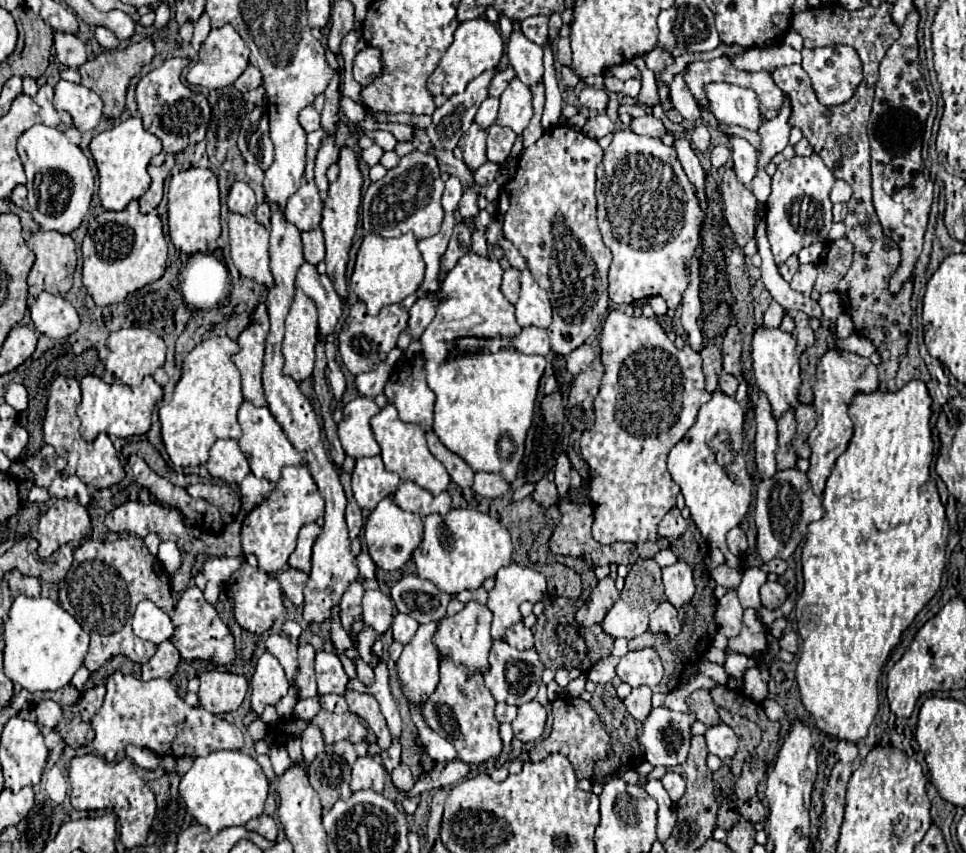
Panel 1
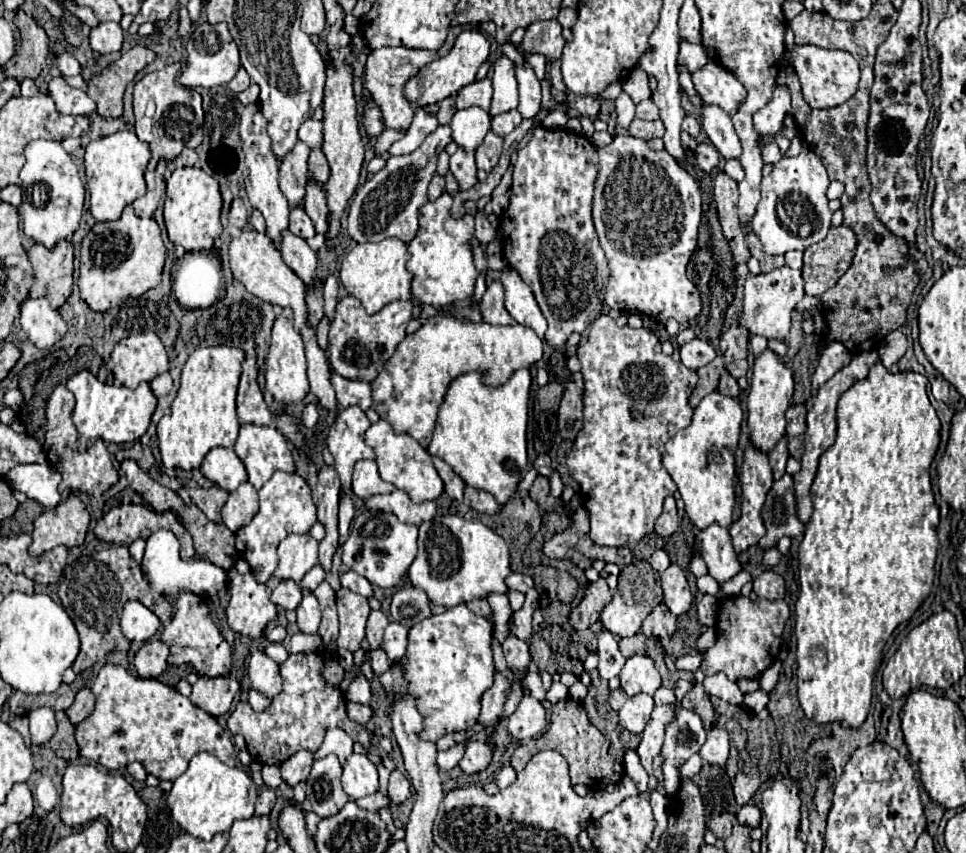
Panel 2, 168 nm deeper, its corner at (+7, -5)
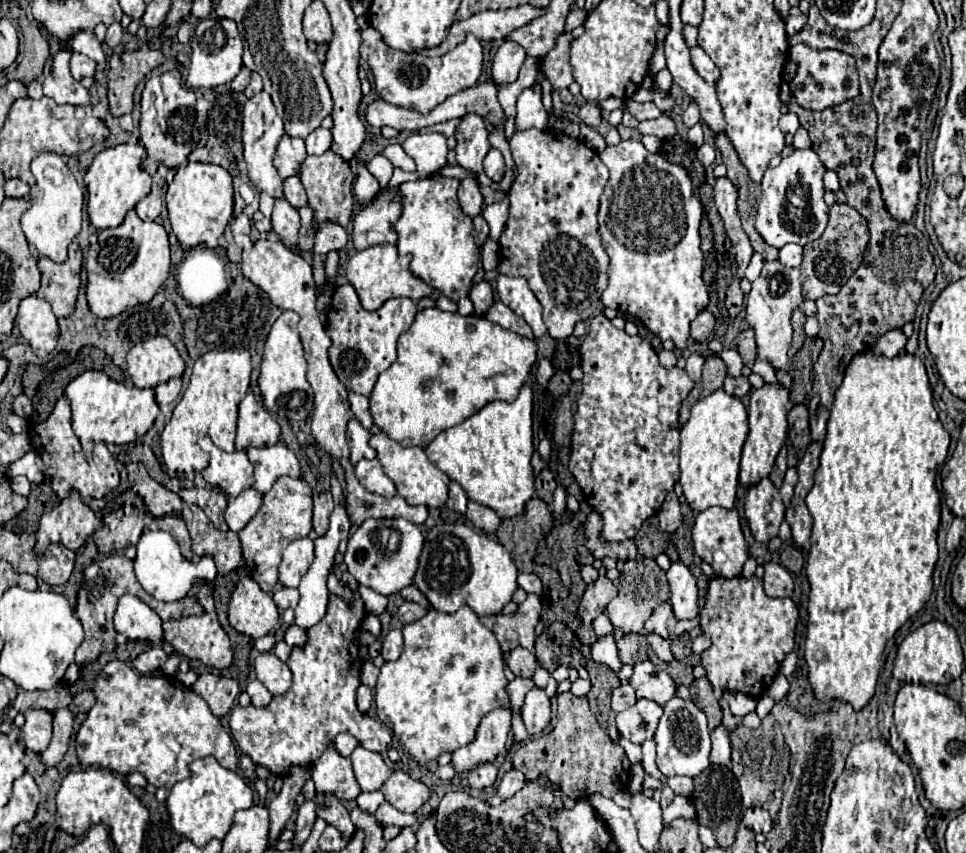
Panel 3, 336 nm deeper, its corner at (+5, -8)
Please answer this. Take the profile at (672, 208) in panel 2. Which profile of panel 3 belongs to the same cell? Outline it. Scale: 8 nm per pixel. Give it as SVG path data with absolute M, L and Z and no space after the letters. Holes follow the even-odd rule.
M637 139L607 147L599 157L611 171L599 209L603 249L611 259L609 281L601 301L605 307L637 317L661 341L673 339L677 349L685 349L689 343L689 323L709 303L701 277L701 201L695 197L691 179L681 165L649 153Z

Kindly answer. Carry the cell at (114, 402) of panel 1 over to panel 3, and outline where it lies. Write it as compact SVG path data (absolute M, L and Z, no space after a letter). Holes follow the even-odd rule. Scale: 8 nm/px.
M85 371L75 377L67 389L65 397L71 403L73 411L73 431L83 445L83 453L89 457L97 443L115 443L127 445L143 437L155 423L159 415L159 407L155 401L153 389L137 389L127 387L125 383L117 383L109 379L103 371Z

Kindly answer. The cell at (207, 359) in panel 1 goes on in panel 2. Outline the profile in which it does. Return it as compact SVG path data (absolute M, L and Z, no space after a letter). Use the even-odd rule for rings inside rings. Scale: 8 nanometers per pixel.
M223 344L199 347L189 354L181 372L181 386L169 414L157 424L161 460L167 471L173 472L171 477L190 479L191 475L187 473L201 466L211 448L231 448L235 444L239 432L235 396L243 358L243 350Z

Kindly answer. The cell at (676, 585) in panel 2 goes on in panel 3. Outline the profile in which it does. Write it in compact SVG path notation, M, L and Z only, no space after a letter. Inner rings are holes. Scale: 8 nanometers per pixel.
M671 563L667 571L671 585L671 605L677 619L699 617L703 633L711 639L711 647L701 653L701 665L707 671L717 693L737 691L751 697L759 697L773 683L779 667L789 651L795 647L795 625L799 611L795 603L787 599L767 597L759 577L745 579L715 575L709 581L709 591L705 593L705 605L699 607L697 583L691 571L683 563Z

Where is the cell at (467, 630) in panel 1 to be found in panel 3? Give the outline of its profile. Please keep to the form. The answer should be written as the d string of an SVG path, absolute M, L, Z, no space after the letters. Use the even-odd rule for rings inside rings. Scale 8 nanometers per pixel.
M461 607L457 613L439 613L429 609L427 615L415 623L403 627L405 647L395 663L381 667L375 685L377 717L393 729L393 735L403 743L403 749L419 763L425 765L443 753L469 745L475 739L475 731L481 719L491 709L509 709L507 701L507 679L503 651L495 635L479 621L471 607Z

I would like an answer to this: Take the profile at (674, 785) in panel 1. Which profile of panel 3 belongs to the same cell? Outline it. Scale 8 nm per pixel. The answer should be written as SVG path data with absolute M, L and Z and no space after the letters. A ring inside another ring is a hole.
M673 697L665 705L653 741L657 745L657 767L667 777L675 777L675 775L695 777L709 765L711 738L708 720L705 713L691 699Z

